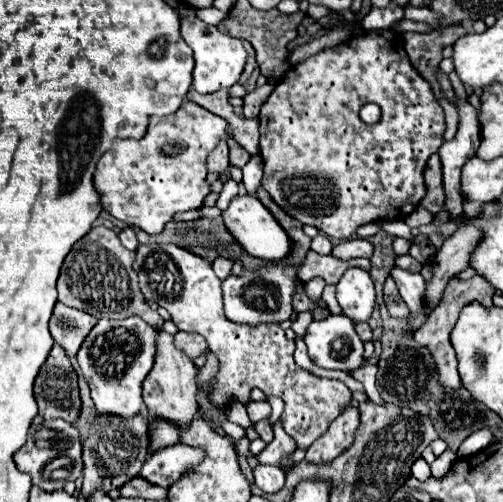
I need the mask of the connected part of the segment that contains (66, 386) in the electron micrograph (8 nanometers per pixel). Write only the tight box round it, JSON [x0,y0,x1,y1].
[35,344,81,424]

